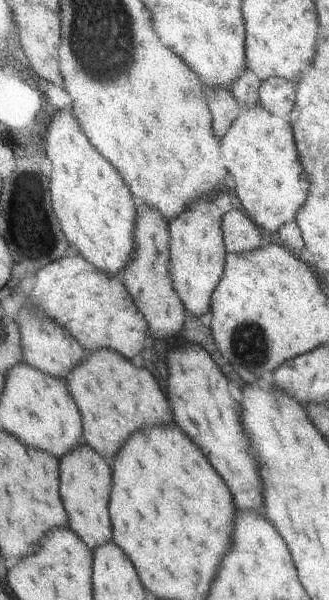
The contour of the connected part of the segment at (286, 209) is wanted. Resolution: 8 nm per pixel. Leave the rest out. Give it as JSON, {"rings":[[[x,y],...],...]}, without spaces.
{"rings":[[[259,103],[250,107],[239,106],[237,120],[223,138],[221,152],[227,160],[227,168],[231,168],[243,208],[265,231],[277,231],[279,224],[291,220],[307,200],[309,182],[299,164],[291,124],[285,122],[285,118],[275,118]]]}

